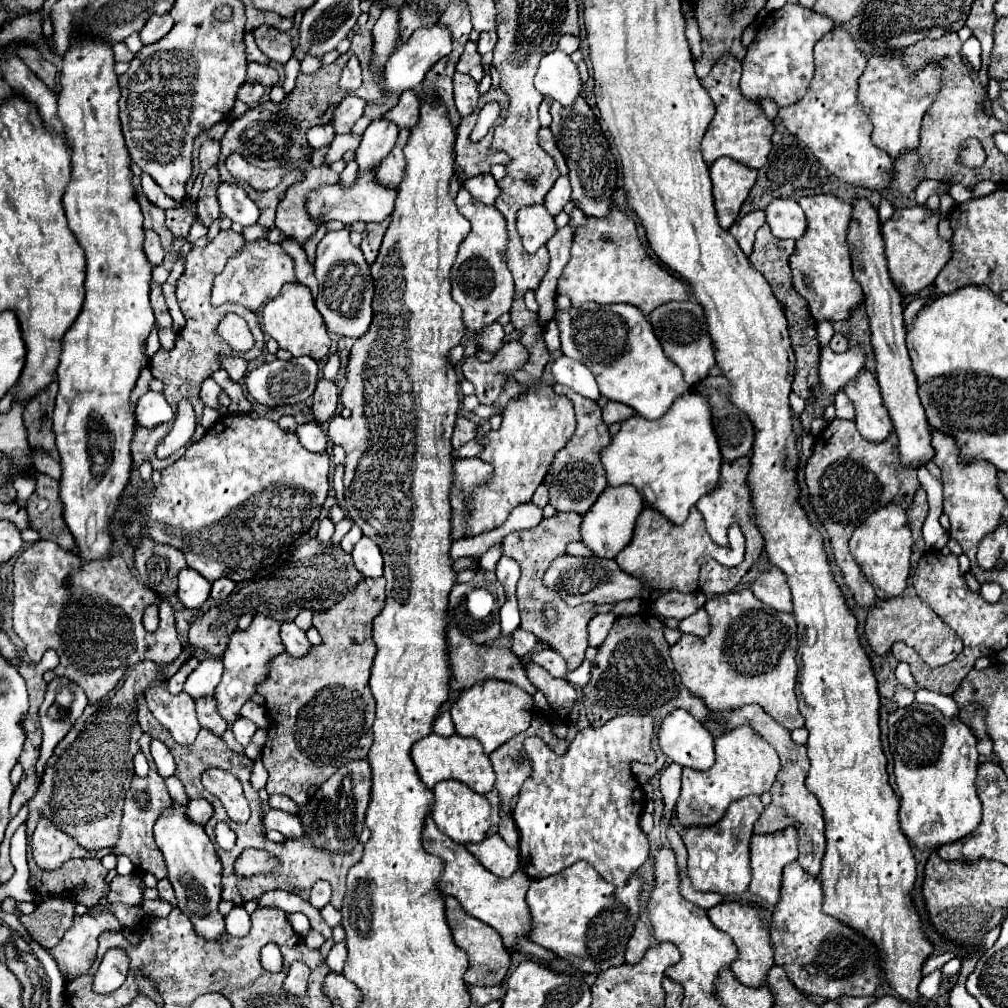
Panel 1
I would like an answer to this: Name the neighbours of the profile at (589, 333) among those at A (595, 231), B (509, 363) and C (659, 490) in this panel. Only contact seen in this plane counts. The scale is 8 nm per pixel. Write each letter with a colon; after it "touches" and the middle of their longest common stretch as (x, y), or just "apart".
A: touches (611, 303)
B: apart
C: touches (664, 413)

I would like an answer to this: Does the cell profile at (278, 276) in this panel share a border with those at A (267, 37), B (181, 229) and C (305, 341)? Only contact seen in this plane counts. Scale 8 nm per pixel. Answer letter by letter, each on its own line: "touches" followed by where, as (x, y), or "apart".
A: apart
B: apart
C: touches (279, 290)

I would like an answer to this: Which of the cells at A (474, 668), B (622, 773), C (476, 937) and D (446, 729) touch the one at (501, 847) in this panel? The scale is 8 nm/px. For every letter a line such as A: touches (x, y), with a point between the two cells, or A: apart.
A: apart
B: touches (519, 858)
C: apart
D: apart

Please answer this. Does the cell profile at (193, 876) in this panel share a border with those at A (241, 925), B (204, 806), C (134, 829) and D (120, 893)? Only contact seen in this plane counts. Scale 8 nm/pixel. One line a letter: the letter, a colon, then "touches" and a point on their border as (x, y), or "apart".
A: touches (224, 924)
B: touches (191, 819)
C: touches (155, 840)
D: apart

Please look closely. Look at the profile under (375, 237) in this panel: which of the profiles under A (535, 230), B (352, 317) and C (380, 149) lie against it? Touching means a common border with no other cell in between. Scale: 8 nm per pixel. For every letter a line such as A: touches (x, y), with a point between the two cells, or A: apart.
A: apart
B: touches (363, 256)
C: apart

